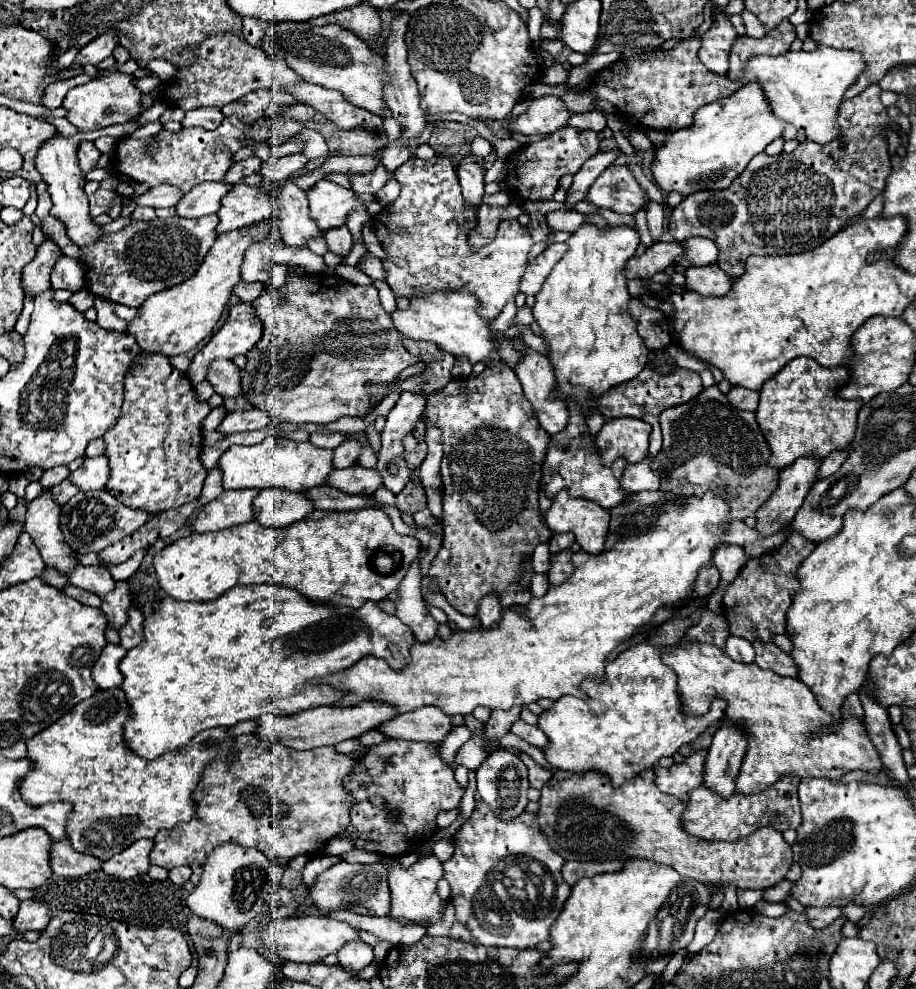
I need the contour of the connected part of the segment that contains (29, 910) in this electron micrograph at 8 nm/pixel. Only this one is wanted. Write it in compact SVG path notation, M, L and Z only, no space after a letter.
M23 901L19 907L17 917L13 919L15 923L15 931L23 933L23 931L43 931L49 923L49 907L47 905L39 905L37 901Z

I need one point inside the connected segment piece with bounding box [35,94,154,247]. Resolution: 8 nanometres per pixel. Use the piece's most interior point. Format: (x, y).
(56, 161)

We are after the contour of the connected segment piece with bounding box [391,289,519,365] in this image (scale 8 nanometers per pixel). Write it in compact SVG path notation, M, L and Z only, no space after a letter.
M465 289L457 291L439 291L439 293L429 293L423 299L411 299L407 309L397 309L391 313L391 319L395 323L395 329L413 339L413 341L431 341L437 343L441 349L445 349L451 355L467 355L471 363L485 361L491 365L493 361L507 361L517 363L519 353L513 349L511 339L503 339L501 333L491 333L489 323L477 315L479 301L475 295L467 293Z

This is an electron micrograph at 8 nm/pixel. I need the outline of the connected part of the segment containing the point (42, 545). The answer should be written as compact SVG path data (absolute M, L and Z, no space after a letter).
M43 491L35 501L27 503L25 531L35 541L37 549L45 565L53 565L59 573L67 575L75 565L75 551L63 541L63 533L59 529L59 513L61 507L51 499L51 491Z

